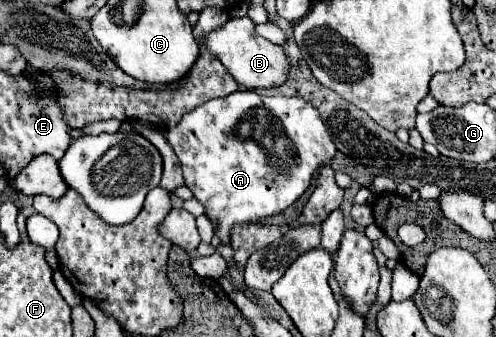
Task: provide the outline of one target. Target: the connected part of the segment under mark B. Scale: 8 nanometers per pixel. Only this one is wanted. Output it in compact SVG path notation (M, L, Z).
M229 19L223 27L213 29L201 39L201 45L211 51L215 59L219 59L233 79L245 87L275 87L279 85L289 73L289 59L279 45L273 45L267 39L233 39L233 19Z

